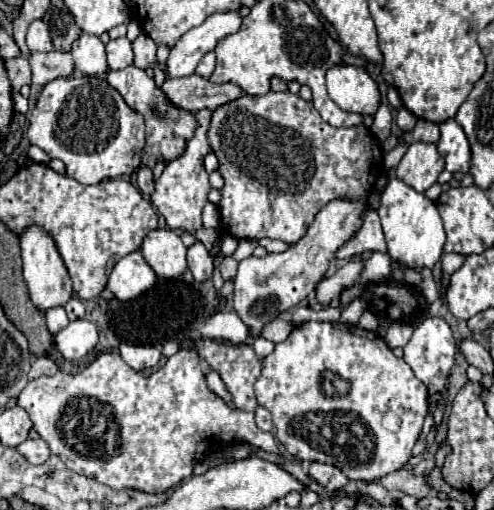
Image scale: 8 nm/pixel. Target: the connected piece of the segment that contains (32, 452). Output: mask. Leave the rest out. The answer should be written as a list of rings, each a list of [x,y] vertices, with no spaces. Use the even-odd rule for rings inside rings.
[[[27,439],[17,447],[17,451],[33,465],[41,465],[49,459],[49,445],[43,439]]]

